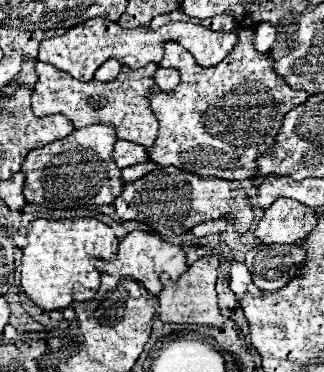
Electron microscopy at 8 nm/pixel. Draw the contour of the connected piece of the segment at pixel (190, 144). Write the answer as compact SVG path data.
M240 28L236 48L218 66L212 68L196 66L188 50L184 50L176 42L166 42L166 54L160 64L176 68L180 72L180 84L172 92L162 92L158 88L150 90L150 108L160 122L158 138L148 150L148 158L152 162L156 162L162 168L176 166L184 172L192 172L198 176L214 176L222 180L242 182L254 176L256 158L272 150L286 112L306 102L308 94L302 90L292 90L288 84L284 84L284 80L272 70L272 56L256 52L252 40L254 28Z

